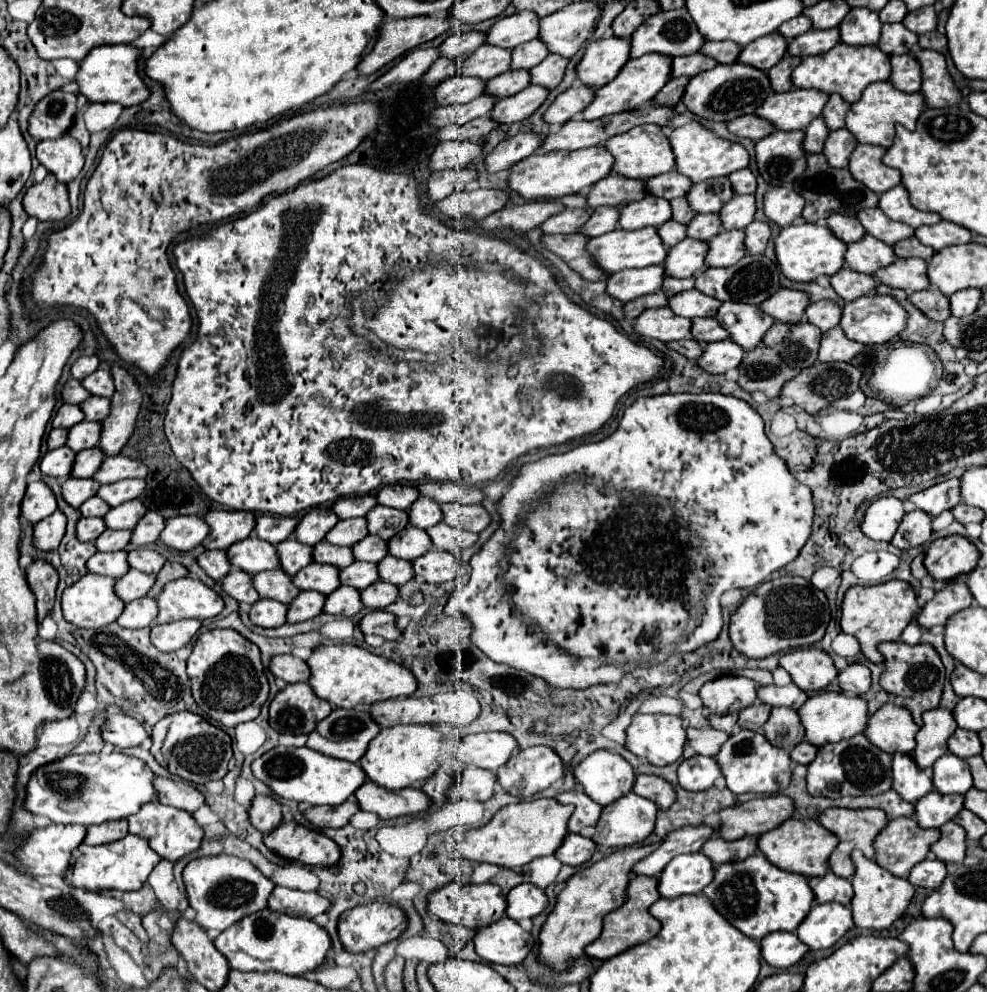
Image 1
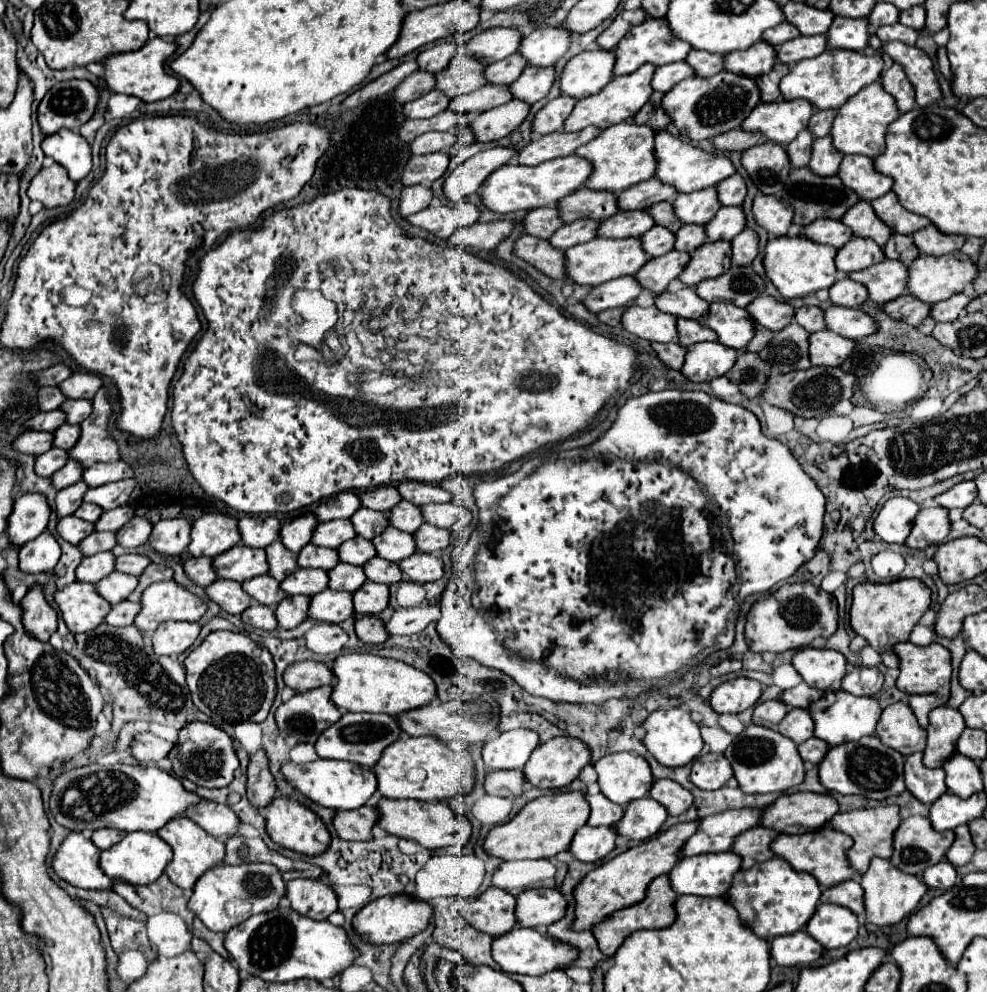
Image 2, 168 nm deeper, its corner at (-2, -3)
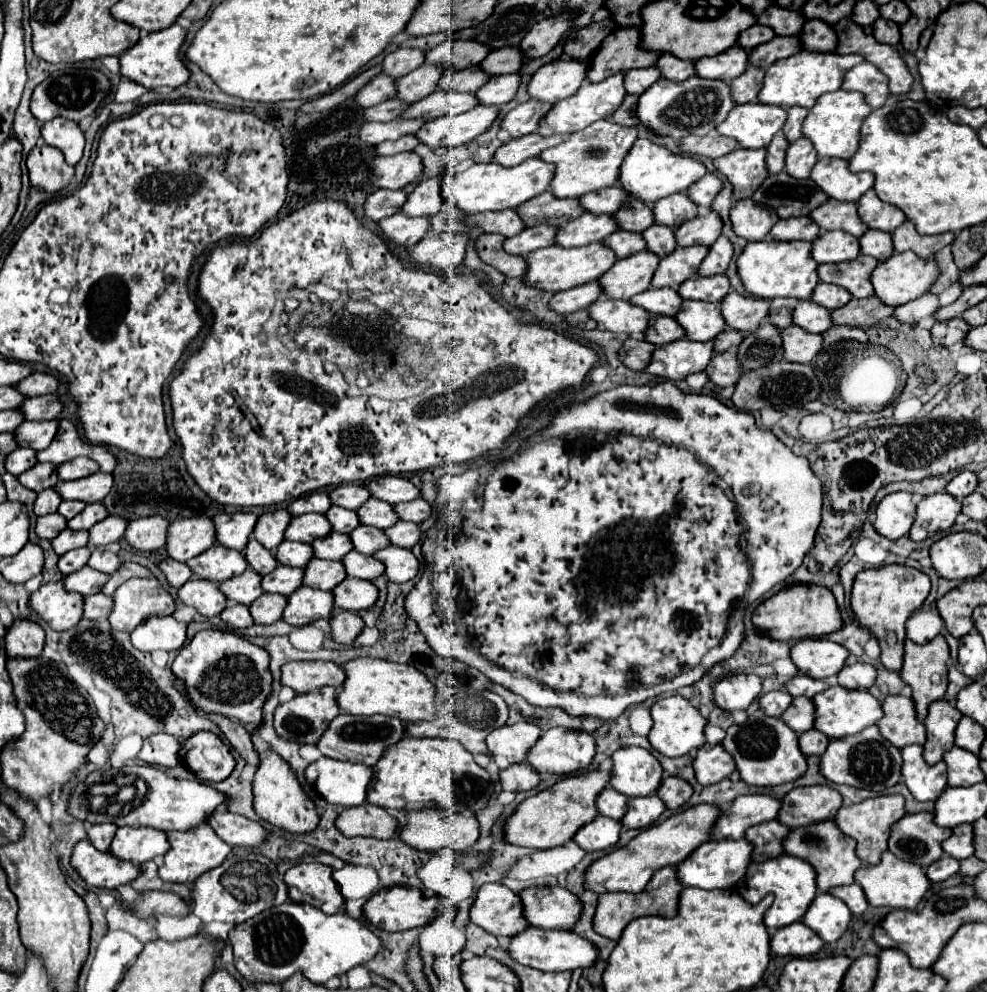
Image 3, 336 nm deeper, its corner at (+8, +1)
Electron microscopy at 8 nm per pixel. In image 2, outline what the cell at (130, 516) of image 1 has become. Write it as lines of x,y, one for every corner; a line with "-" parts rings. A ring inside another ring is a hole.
127,505
115,507
111,511
103,511
99,521
95,523
95,531
119,531
133,515
135,515
133,509
129,509

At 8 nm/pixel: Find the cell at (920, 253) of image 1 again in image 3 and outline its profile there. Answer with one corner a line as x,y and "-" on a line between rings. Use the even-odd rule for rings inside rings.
869,229
859,241
861,241
861,253
877,257
879,261
887,261
893,255
893,251
895,251
891,235
883,233
883,231

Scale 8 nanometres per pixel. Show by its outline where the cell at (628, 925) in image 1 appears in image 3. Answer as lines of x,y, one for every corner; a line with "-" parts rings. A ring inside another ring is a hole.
663,867
653,875
653,879
645,885
645,889
637,895
635,893
603,893
599,897
597,911
595,911
595,917
593,917
593,929
599,935
603,935
611,941
617,941
621,937
621,931
627,927
627,923
631,923
637,917
647,917
647,915
673,917
673,915
677,915
681,889
683,887
675,879
675,869
673,867

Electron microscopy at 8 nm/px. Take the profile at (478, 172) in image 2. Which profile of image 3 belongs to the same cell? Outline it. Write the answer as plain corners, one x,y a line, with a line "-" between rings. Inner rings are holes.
443,175
431,177
421,181
413,193
407,197
403,211
411,217
419,217
419,215
435,215
441,211
441,205
445,199
441,199
441,181

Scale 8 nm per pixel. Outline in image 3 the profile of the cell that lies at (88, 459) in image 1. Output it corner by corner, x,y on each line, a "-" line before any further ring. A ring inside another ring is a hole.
37,463
37,465
33,465
33,469
21,473
19,475
19,481
27,489
33,489
33,491
39,493
43,489
53,487
59,481
57,479
57,467
55,465
49,465
49,463

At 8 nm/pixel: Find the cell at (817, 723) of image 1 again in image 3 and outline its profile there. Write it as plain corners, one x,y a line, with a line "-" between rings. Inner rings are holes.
833,685
817,693
817,697
813,697
813,703
815,703
815,723
813,725
817,731
825,733
829,739
855,735
863,731
865,727
873,725
883,715
881,703
869,691
849,691
849,689
843,689
841,685

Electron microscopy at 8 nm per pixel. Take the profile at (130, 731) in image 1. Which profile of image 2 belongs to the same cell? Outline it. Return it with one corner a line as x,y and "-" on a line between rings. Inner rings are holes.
141,733
135,737
131,749
133,749
133,757
139,763
147,763
147,761
157,763
159,759
165,759
169,755
169,751
173,749
173,743
151,733

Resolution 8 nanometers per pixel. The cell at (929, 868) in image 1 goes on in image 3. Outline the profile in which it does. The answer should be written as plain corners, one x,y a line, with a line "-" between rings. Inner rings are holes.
943,855
939,861
935,861
933,865
929,865
925,869
929,881
945,881
945,879
953,877
957,871
959,871
959,861
949,855

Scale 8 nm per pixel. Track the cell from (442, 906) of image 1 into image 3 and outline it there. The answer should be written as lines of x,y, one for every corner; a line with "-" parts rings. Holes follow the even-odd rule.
485,883
479,887
469,917
475,925
495,937
513,937
527,927
519,895
501,883

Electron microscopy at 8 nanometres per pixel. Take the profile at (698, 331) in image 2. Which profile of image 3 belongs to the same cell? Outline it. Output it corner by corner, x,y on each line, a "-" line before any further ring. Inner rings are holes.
651,315
649,329
645,333
645,339
655,345
665,345
671,341
677,341
685,337
685,329
675,321
675,317
663,317
663,315

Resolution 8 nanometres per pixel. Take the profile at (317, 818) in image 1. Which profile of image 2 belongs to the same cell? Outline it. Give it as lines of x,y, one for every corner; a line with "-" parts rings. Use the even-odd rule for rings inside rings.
367,805
353,811
337,811
333,819
339,837
343,837
345,841
373,839
371,829
377,825
377,821
379,821
379,811

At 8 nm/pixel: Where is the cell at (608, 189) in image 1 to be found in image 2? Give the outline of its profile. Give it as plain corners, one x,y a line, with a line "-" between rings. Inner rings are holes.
587,187
577,189
575,193
569,193
569,197
563,197
561,203
557,203
559,217
565,223
573,223
577,219
595,219
603,221
619,211
617,197
607,191
591,191

